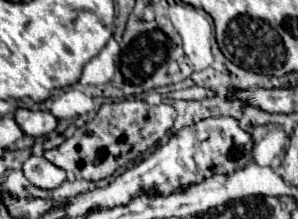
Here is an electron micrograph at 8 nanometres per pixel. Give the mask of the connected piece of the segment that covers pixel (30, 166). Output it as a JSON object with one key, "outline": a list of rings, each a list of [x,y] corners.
{"outline":[[[32,155],[24,165],[22,171],[26,175],[26,179],[40,187],[40,189],[56,189],[58,185],[62,185],[62,181],[66,179],[66,171],[52,165],[48,159],[44,157],[36,157]]]}

